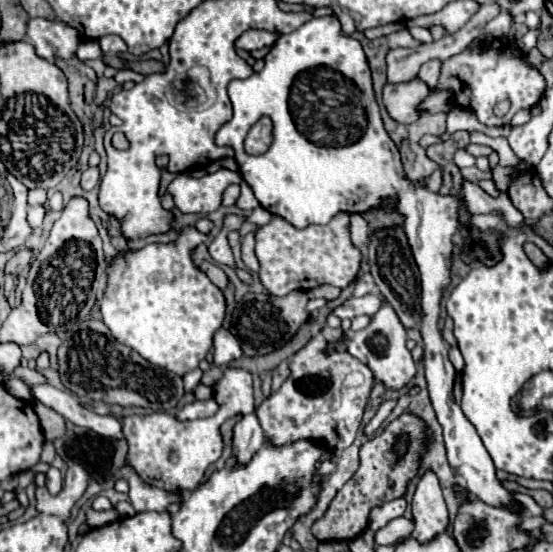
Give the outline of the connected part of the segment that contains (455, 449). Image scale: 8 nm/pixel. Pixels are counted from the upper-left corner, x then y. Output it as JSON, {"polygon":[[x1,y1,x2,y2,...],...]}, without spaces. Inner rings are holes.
{"polygon":[[314,17,296,31,276,39,260,73,230,81,228,97,232,101,232,121,226,121,218,129,216,143,232,145,244,181,270,213,304,229,312,223,324,225,338,211,364,213,380,205,384,197,398,197,398,211,406,215,404,229,422,275,420,331,424,337,426,381,432,407,444,429,450,467,480,501,492,507,522,511,522,505,498,481,488,451,454,399,452,385,456,371,436,325,442,289,450,283,450,253,452,235,458,229,458,199,452,195,442,197,420,185,414,197,414,187,402,177,398,147,390,141,382,125,372,89,372,71,360,41,342,33,338,17],[262,115,268,115,274,123,272,145,262,155,246,155,246,131]]}

